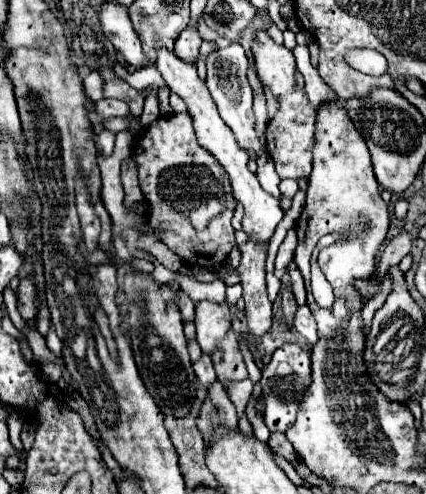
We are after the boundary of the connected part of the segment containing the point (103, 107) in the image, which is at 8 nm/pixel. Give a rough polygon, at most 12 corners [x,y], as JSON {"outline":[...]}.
{"outline":[[101,98],[95,112],[101,118],[127,116],[123,100]]}

